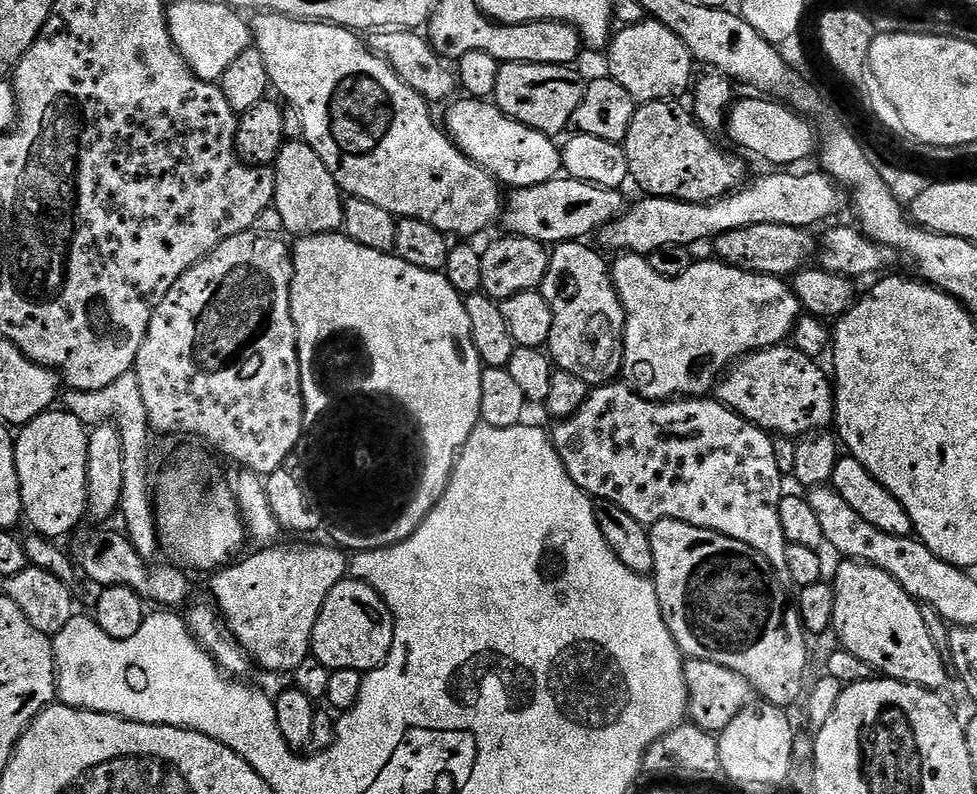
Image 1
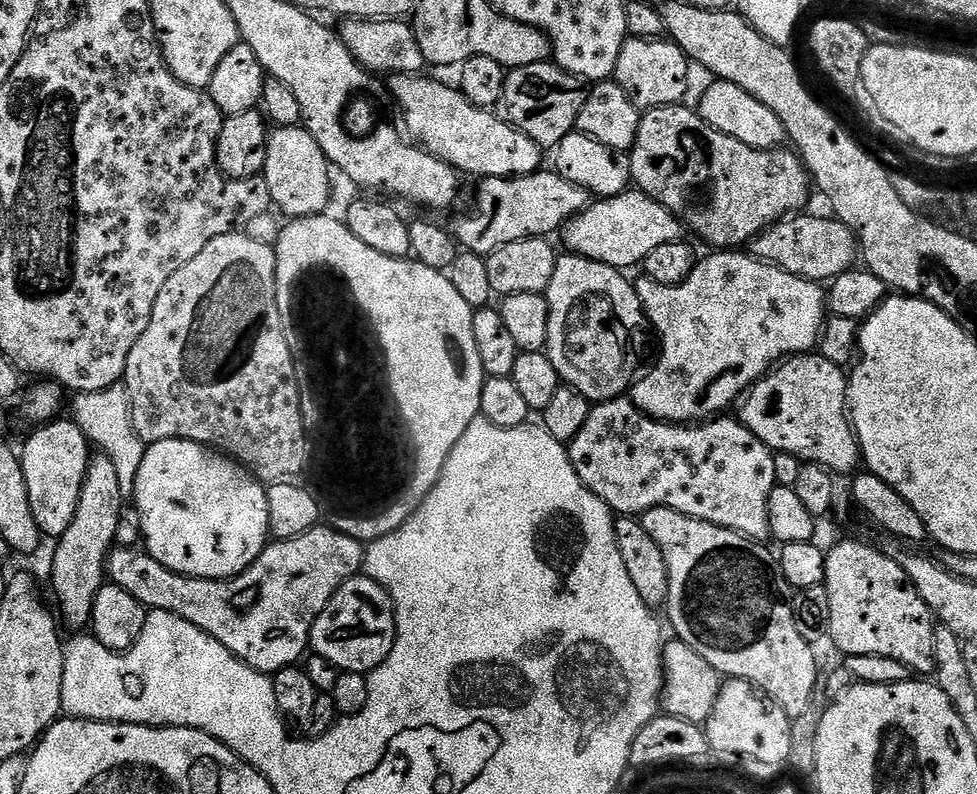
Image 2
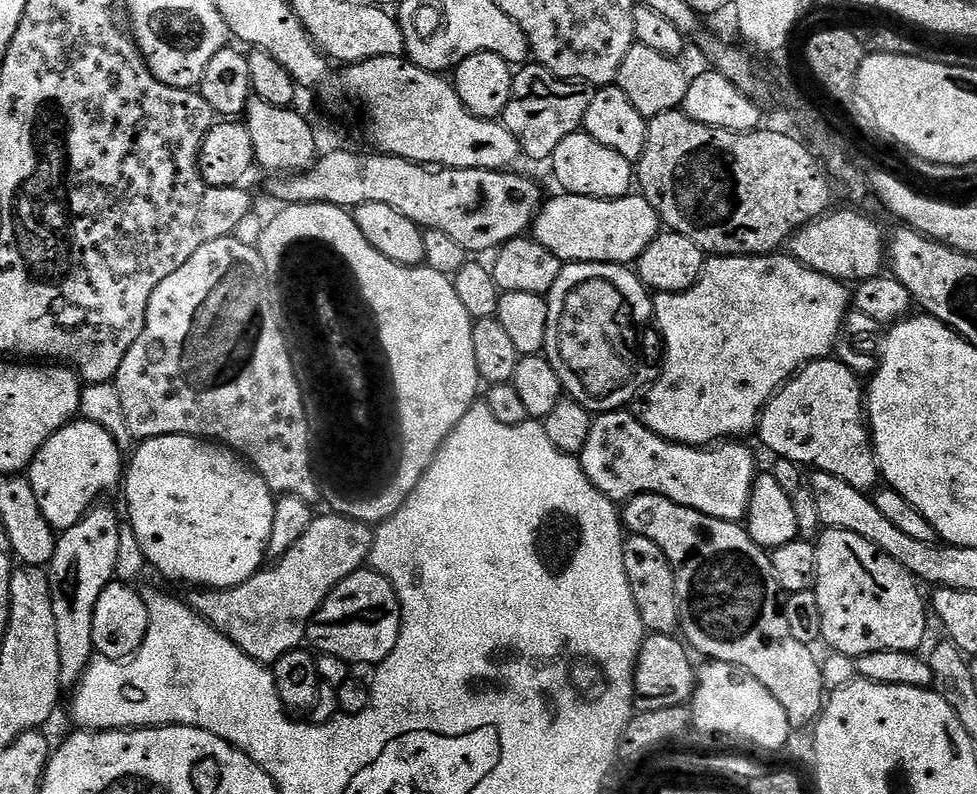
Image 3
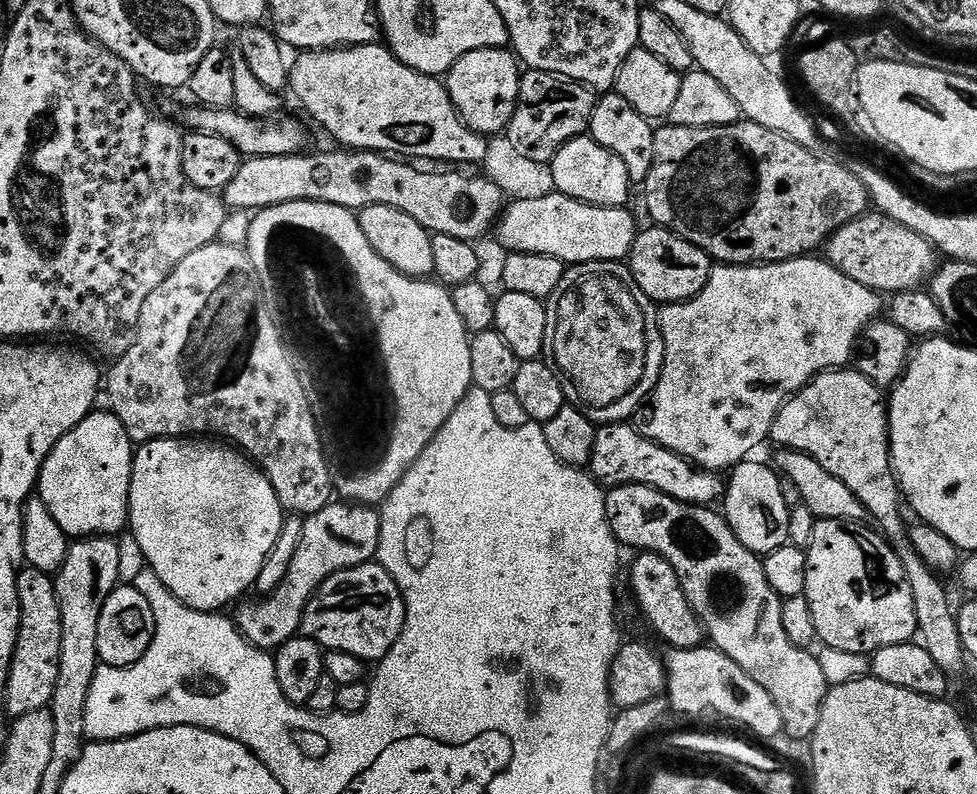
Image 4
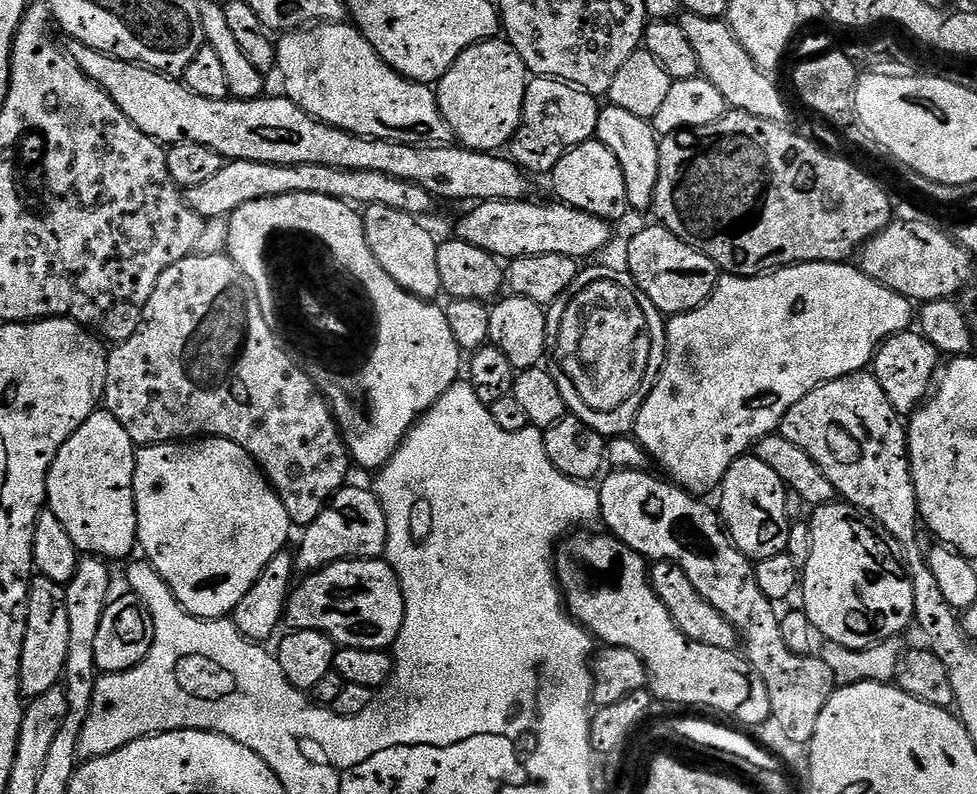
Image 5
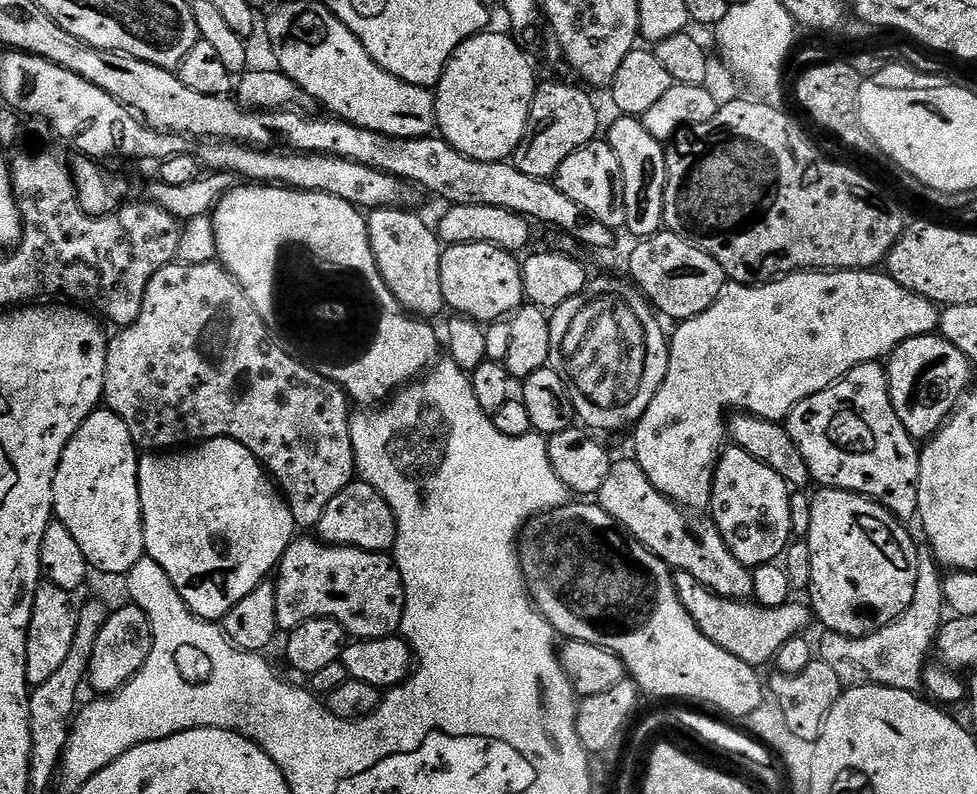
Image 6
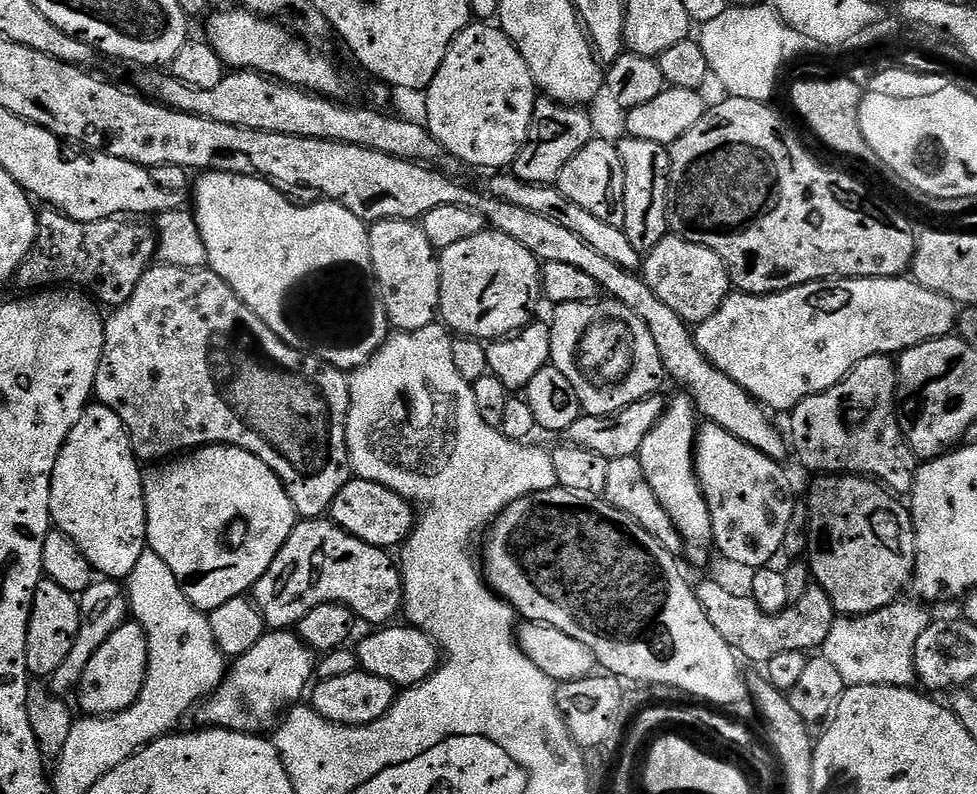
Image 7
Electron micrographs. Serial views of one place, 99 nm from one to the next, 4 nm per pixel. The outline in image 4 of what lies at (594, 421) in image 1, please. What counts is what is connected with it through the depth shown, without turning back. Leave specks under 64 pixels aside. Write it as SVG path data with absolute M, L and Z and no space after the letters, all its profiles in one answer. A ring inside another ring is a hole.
M628 422L597 427L590 472L601 485L609 489L631 484L650 486L678 502L701 506L715 505L715 500L717 503L726 491L725 481L717 473L697 468L686 458L650 442L650 438L646 438Z

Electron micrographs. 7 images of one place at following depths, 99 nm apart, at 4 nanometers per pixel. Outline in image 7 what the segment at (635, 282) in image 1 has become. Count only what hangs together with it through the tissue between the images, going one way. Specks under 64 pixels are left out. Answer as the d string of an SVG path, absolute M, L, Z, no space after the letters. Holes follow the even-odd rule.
M879 276L878 278L866 278L865 280L815 280L785 292L775 292L769 296L752 296L748 292L736 290L725 298L722 306L713 316L706 318L698 325L694 335L698 350L702 350L702 354L706 354L706 358L710 362L714 362L714 366L718 366L718 370L722 370L722 374L734 378L734 382L738 382L738 386L742 386L742 390L746 390L755 400L759 400L765 408L773 413L784 412L784 414L788 414L806 398L810 398L819 392L830 390L835 384L845 380L850 374L850 370L854 370L854 366L858 366L858 362L862 362L871 356L899 354L927 340L937 340L943 336L953 335L957 328L958 305L950 298L946 298L934 290L926 290L926 286L916 283L911 278ZM687 394L679 395L667 401L662 418L654 426L654 430L646 434L638 459L642 474L646 474L646 482L650 482L650 490L654 490L654 498L658 498L658 502L662 502L662 510L670 514L670 522L674 522L685 545L689 549L696 548L692 552L692 560L700 564L708 556L704 547L713 543L712 515L696 477L698 413Z

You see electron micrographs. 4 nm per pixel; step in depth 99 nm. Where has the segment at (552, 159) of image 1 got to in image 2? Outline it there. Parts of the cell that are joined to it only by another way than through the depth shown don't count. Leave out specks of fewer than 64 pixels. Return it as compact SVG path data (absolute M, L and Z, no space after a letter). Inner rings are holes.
M409 74L407 76L392 76L390 80L390 96L400 103L402 111L408 115L409 137L431 156L438 157L451 168L465 177L476 176L531 176L541 167L540 155L542 149L529 136L522 134L522 130L512 128L502 118L498 118L495 111L474 106L460 91L459 87L443 84L440 80L427 80L424 74Z

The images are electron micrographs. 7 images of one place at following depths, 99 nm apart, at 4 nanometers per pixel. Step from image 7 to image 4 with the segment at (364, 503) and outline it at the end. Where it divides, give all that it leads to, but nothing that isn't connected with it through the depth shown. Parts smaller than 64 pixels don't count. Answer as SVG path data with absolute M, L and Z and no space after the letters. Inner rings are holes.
M351 502L328 504L322 510L318 510L318 514L304 520L302 538L298 538L298 550L294 550L290 570L286 570L286 578L282 578L278 590L263 598L256 598L253 604L241 603L235 609L236 627L255 648L281 648L287 640L300 632L306 606L310 598L314 598L322 582L326 582L326 578L330 578L336 572L369 563L375 557L379 545L380 513L375 507Z

